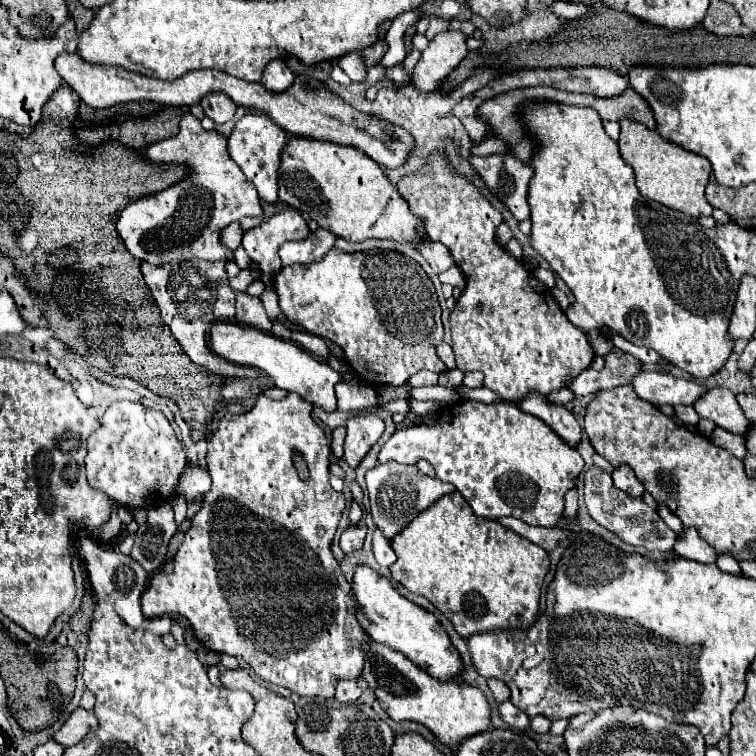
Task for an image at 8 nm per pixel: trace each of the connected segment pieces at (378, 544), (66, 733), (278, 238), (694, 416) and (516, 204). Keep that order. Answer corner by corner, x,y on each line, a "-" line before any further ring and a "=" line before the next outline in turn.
380,527
374,529
374,539
372,539
372,543
374,543
374,557
376,557
378,565
390,567
390,565
396,561
396,555
394,555
394,549
390,547
388,539
384,539
=
78,707
76,711
72,711
72,715
66,719
66,723
60,727
60,731
56,731
54,741
58,741
64,747
70,747
70,745
80,743
88,733
96,731
98,727
100,725
98,725
96,715
92,711
=
286,209
262,225
248,229
242,239
242,247
246,249
250,259
256,259
262,265
262,273
266,277
274,277
280,271
278,249
286,241
300,241
310,233
308,223
296,209
=
678,405
678,407
674,407
674,409
676,409
676,417
678,417
678,421
682,421
684,425
692,425
692,427
698,425
700,417
698,417
698,413
694,411
694,407
=
488,155
472,157
470,165
482,177
490,193
498,197
516,217
516,221
526,221
530,217
526,193
532,169
528,163
518,161
510,155

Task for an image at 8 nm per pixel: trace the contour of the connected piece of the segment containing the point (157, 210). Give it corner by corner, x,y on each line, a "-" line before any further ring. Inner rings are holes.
186,113
180,121
178,135
142,147
140,153
152,163
186,165
188,175
168,189
136,199
122,209
116,229
130,255
148,261
150,265
168,263
172,257
228,261
232,253
228,247
222,247
218,239
220,231
246,215
262,217
260,197
254,183
246,179
242,169
228,155
228,137
216,129
206,131
200,125
200,119

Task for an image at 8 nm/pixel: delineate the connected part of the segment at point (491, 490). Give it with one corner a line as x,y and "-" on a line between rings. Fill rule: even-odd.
470,399
442,407
436,427
414,423
406,429
394,431
394,435
380,449
378,463
386,463
390,459
398,463
416,463
418,459
426,459
436,469
436,477
444,483
452,483
478,517
500,519
508,515
542,527
552,527
558,523
564,509
564,493
576,485
578,473
584,467
580,453
574,447
568,447
568,443
542,419
522,413
508,401
486,405

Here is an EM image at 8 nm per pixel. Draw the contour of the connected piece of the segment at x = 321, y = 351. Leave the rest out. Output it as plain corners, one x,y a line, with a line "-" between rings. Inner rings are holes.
306,333
306,343
298,343
298,345
302,345
306,351
312,351
312,353
316,353
320,357
328,357
328,347
326,347
324,339
320,339
320,337
312,335
312,333

